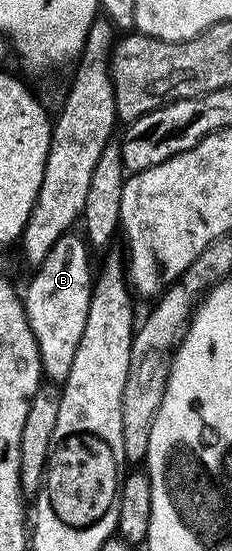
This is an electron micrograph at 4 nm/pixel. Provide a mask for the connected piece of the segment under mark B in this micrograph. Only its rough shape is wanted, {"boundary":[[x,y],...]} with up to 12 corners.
{"boundary":[[60,236],[24,290],[42,373],[65,382],[88,321],[92,254]]}

